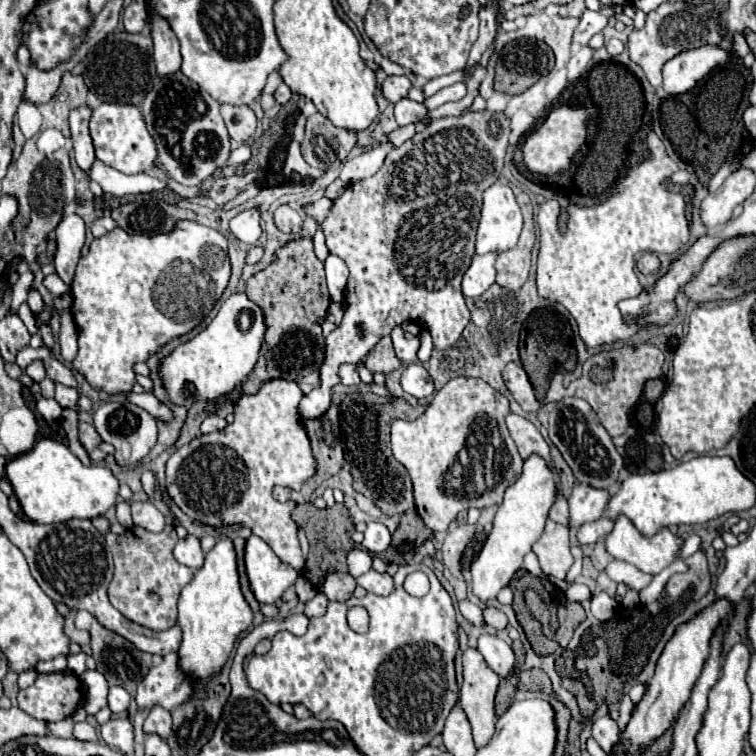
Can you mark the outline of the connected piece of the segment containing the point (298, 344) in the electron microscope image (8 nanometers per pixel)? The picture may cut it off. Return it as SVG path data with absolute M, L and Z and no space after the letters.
M301 238L277 250L277 260L267 270L257 272L247 280L245 294L249 300L261 306L269 330L265 334L261 362L257 362L247 382L229 394L231 400L257 392L257 388L267 380L303 378L317 370L317 366L321 366L321 358L325 358L325 338L321 334L321 324L327 316L329 292L323 264L317 260L311 240Z

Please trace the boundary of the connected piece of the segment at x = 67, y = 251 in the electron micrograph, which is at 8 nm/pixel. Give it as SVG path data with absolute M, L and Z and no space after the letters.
M77 214L65 216L57 226L57 252L55 252L55 268L65 284L71 284L73 280L83 244L85 244L85 224L81 216Z

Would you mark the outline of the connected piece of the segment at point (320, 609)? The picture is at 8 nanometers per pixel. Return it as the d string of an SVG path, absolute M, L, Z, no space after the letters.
M317 592L317 596L305 604L305 616L311 618L311 616L321 616L321 614L325 614L327 604L329 604L327 596L325 596L323 592Z

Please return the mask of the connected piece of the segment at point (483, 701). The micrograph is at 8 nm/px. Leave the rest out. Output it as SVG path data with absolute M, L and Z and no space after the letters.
M467 648L463 652L463 686L461 686L461 708L465 710L469 722L471 722L471 728L473 728L473 740L475 740L475 746L485 746L485 742L489 742L489 738L493 736L495 732L495 708L493 708L493 698L495 698L495 692L497 692L497 686L499 686L499 676L487 666L485 658L481 656L479 650L475 648Z

